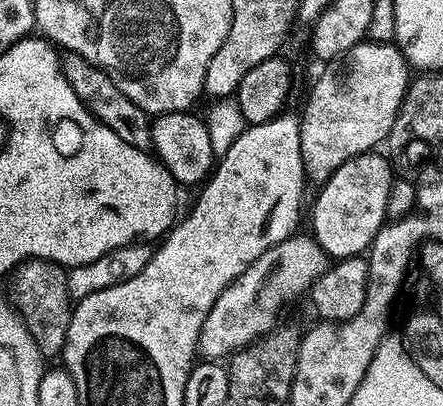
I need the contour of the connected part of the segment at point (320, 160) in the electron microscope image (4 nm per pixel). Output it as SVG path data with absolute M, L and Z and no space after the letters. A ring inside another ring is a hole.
M364 40L358 46L351 48L346 54L338 58L329 59L326 66L318 74L310 95L306 98L306 107L300 113L300 156L302 167L307 179L311 183L325 184L348 160L352 160L358 154L373 151L375 148L387 141L390 136L390 129L396 120L398 110L406 95L406 87L411 81L412 74L408 69L406 57L397 45L388 42L372 42Z

